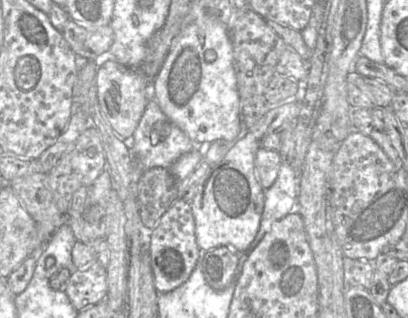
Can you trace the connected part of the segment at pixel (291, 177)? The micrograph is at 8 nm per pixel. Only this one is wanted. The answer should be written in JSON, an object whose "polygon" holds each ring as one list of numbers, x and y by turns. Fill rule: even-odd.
{"polygon":[[282,162,274,184,265,190,265,205,258,233,249,248,239,254,248,254,261,242,274,222,296,209,299,195,299,176,291,164]]}

